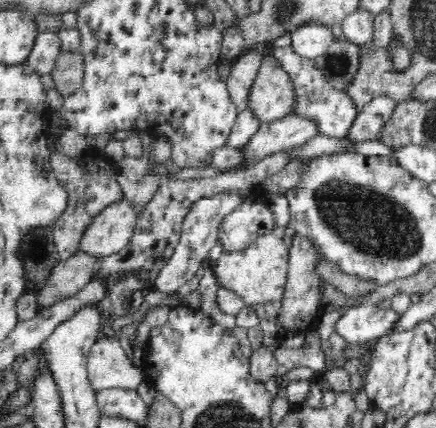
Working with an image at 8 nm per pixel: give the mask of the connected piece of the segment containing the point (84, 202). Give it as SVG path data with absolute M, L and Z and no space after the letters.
M85 136L87 148L81 157L66 157L60 150L52 154L50 159L53 171L61 184L68 190L69 204L61 218L52 225L55 243L61 261L69 260L79 249L87 226L91 225L94 218L109 204L123 196L121 185L117 180L119 168L117 162L112 161L103 150L98 150L91 144L95 136Z

